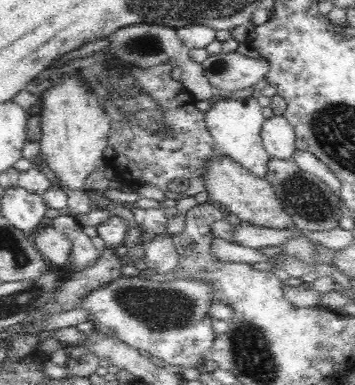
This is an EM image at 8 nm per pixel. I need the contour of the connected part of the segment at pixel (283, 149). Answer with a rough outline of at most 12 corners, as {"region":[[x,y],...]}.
{"region":[[284,116],[264,120],[260,130],[270,158],[292,160],[296,136]]}

